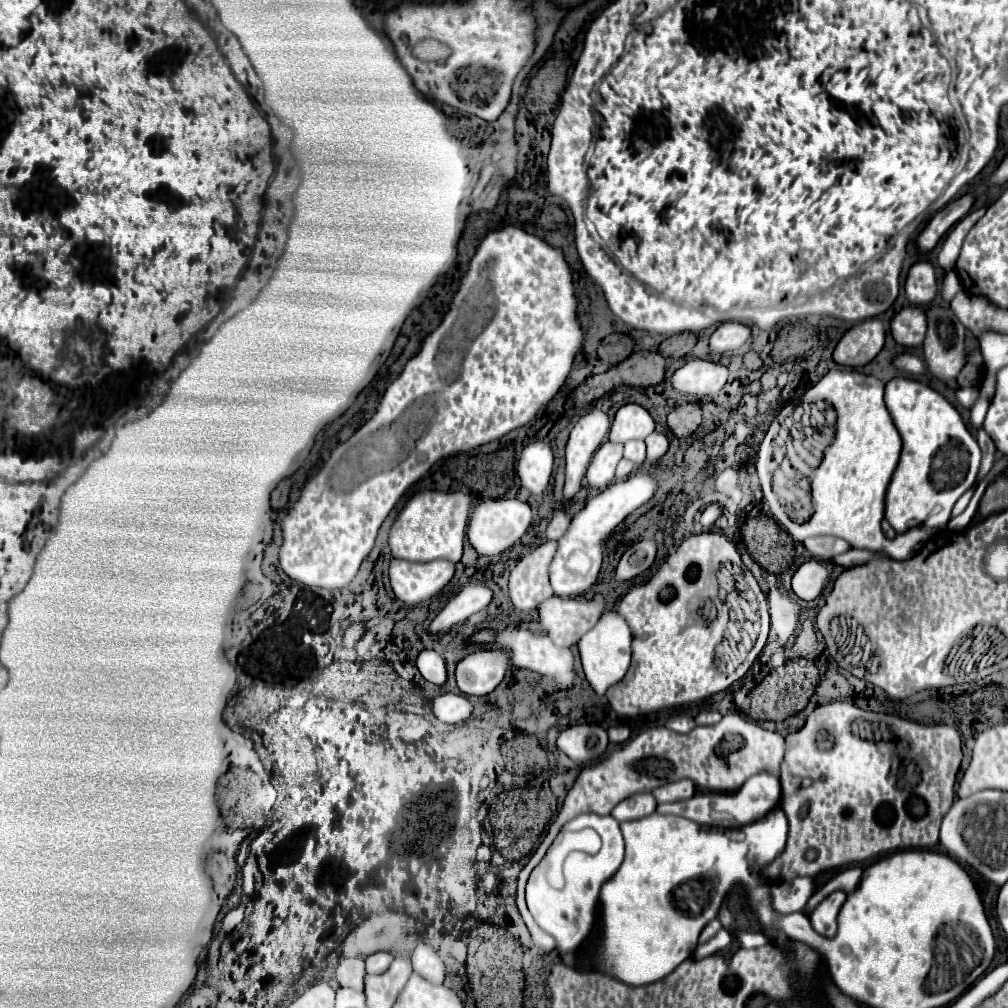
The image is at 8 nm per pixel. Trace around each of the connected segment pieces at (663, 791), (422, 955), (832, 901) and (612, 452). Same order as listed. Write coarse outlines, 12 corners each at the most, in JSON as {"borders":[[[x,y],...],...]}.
{"borders":[[[691,780],[659,786],[657,802],[679,802],[695,794]],[[427,944],[411,952],[413,972],[443,984],[445,966]],[[833,892],[809,914],[817,934],[837,934],[845,892]],[[605,442],[587,470],[587,488],[601,492],[615,480],[623,446]]]}

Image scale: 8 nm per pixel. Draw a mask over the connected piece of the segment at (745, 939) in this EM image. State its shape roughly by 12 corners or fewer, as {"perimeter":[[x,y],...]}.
{"perimeter":[[751,930],[733,932],[745,948],[759,948],[771,944],[763,932]]}

